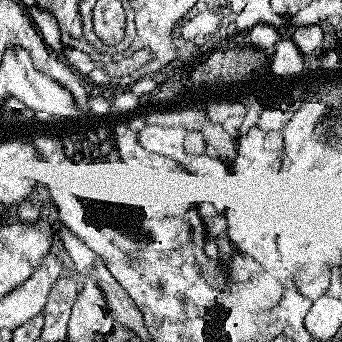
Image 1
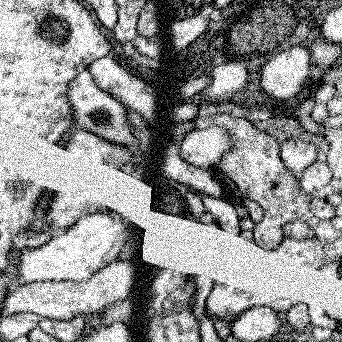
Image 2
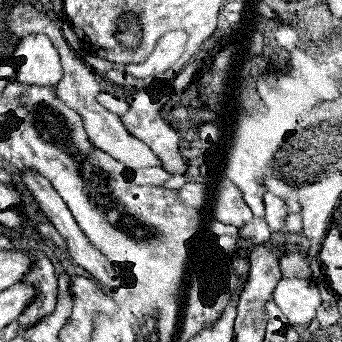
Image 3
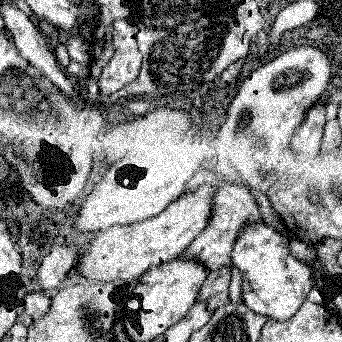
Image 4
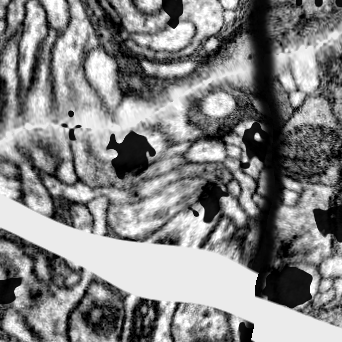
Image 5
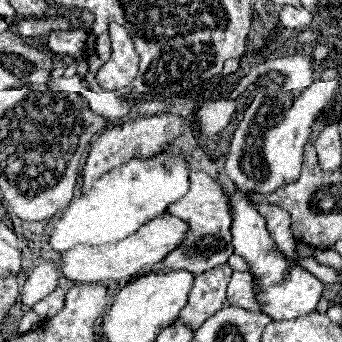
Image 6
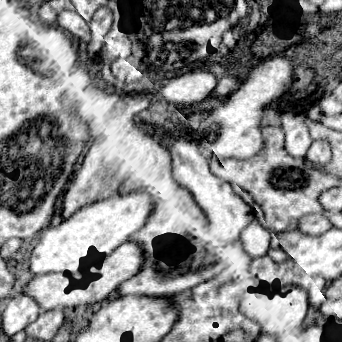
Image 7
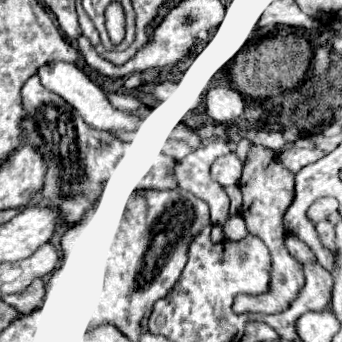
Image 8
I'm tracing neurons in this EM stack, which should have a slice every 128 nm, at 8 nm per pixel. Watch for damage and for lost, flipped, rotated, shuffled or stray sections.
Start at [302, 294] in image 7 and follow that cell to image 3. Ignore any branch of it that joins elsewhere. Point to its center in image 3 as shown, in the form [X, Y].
[298, 299]

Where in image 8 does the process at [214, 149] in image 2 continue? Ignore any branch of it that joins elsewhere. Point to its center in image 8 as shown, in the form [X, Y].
[228, 171]

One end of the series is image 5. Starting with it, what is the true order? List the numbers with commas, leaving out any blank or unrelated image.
5, 3, 1, 8, 2, 7, 6, 4

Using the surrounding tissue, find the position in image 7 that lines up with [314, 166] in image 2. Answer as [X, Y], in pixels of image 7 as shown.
[315, 160]

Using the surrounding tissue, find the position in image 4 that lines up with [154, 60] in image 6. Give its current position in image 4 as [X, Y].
[153, 58]

